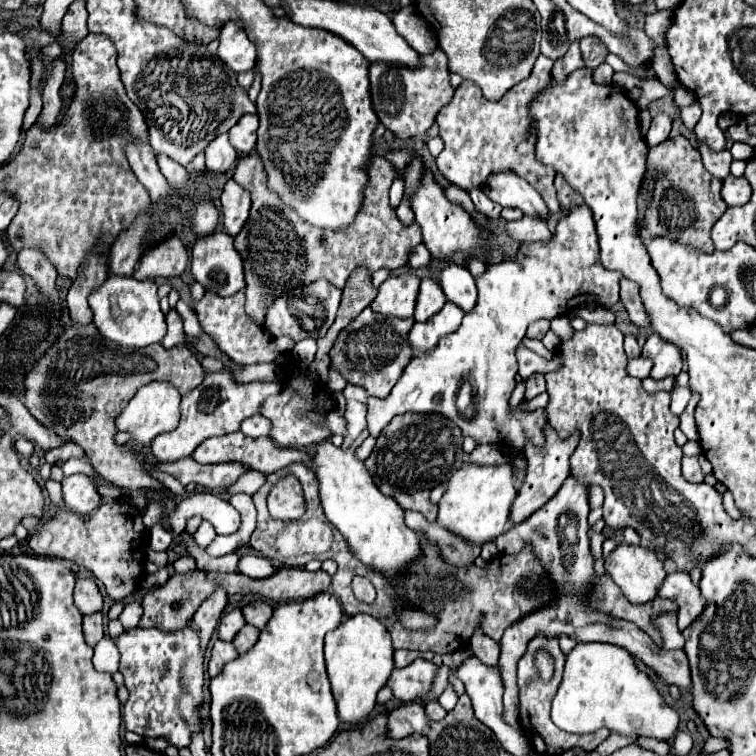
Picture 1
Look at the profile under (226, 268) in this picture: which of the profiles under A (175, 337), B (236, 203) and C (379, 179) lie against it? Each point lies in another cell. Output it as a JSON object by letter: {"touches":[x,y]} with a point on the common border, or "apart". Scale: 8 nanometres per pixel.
{"A":"apart","B":{"touches":[229,234]},"C":{"touches":[241,260]}}

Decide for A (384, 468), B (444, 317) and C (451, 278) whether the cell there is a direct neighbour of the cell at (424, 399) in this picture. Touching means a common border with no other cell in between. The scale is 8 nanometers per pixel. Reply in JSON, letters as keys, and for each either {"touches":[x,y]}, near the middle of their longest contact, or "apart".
{"A":{"touches":[425,412]},"B":{"touches":[442,336]},"C":{"touches":[477,295]}}

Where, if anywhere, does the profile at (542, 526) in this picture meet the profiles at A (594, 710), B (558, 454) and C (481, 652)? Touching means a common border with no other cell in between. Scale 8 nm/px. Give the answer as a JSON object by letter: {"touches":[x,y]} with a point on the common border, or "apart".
{"A":{"touches":[613,644]},"B":{"touches":[543,505]},"C":{"touches":[498,654]}}

